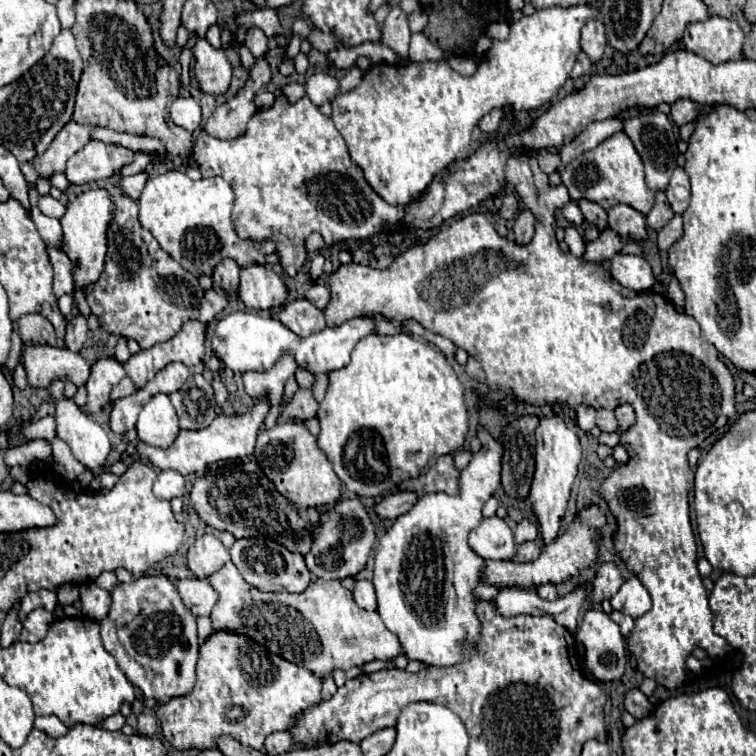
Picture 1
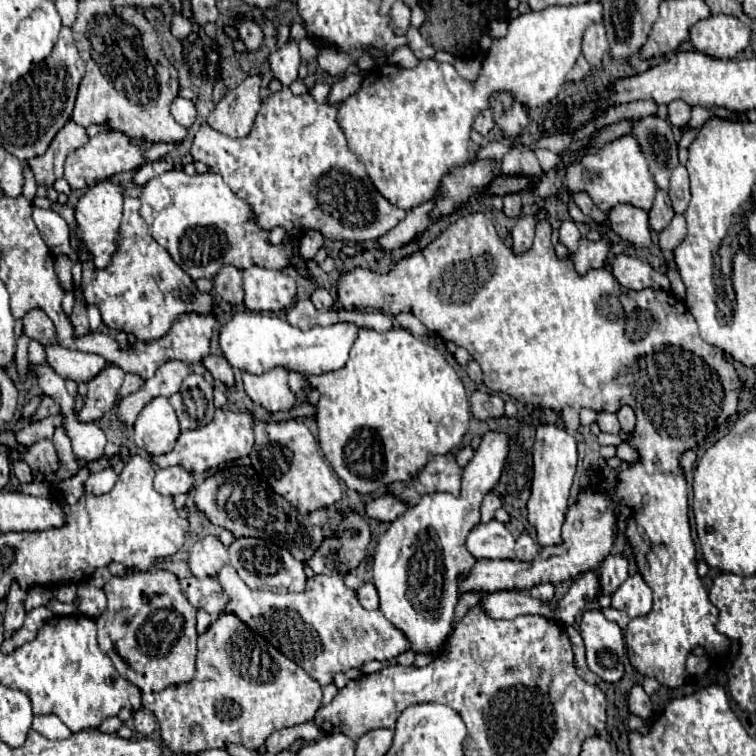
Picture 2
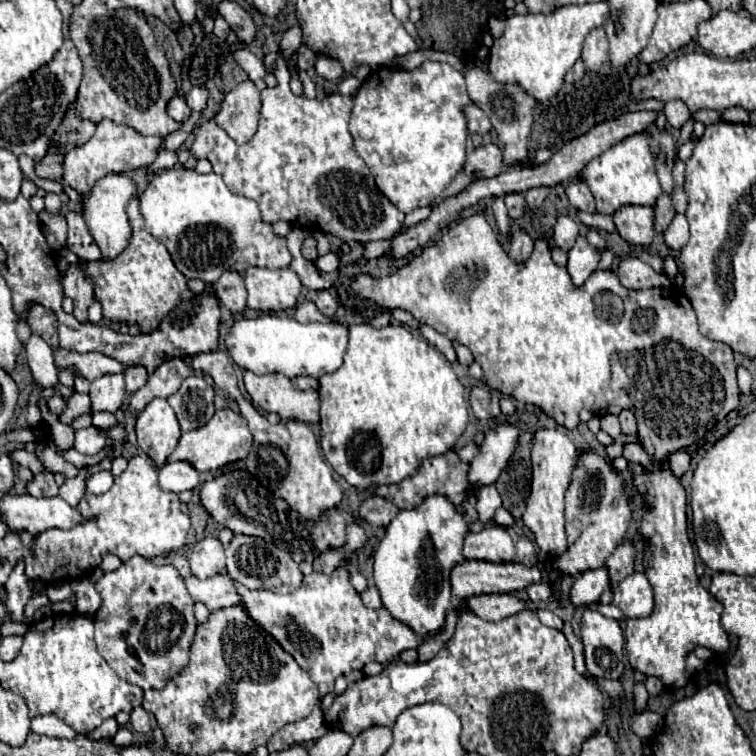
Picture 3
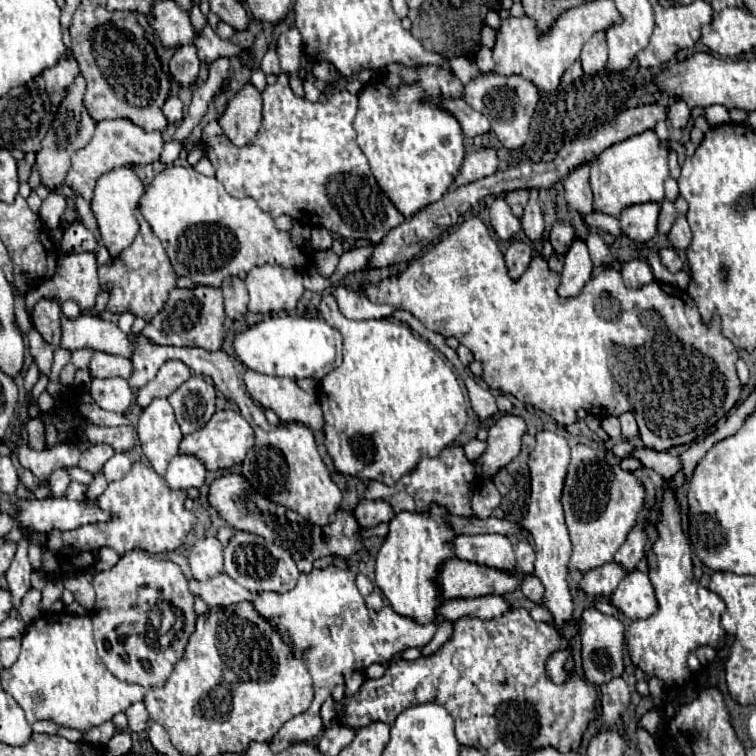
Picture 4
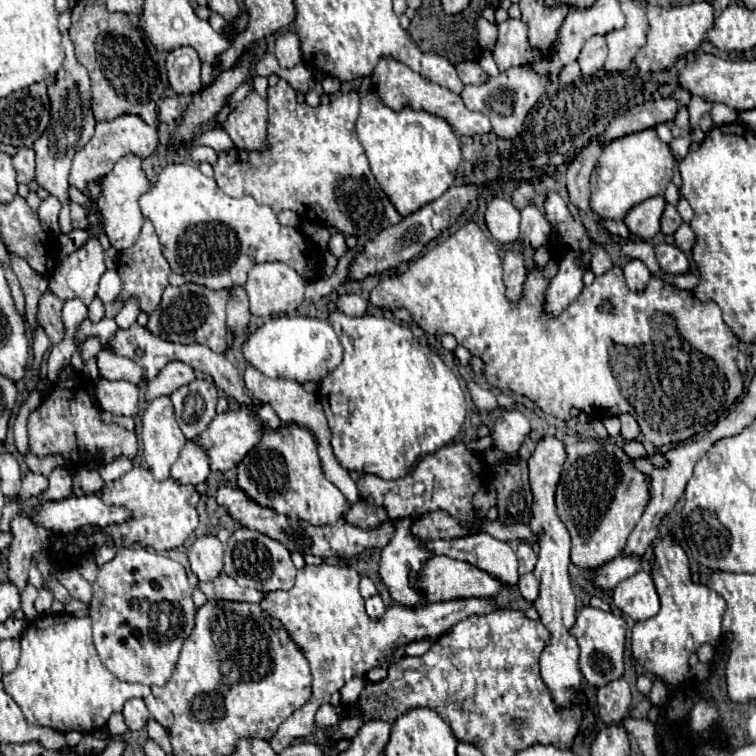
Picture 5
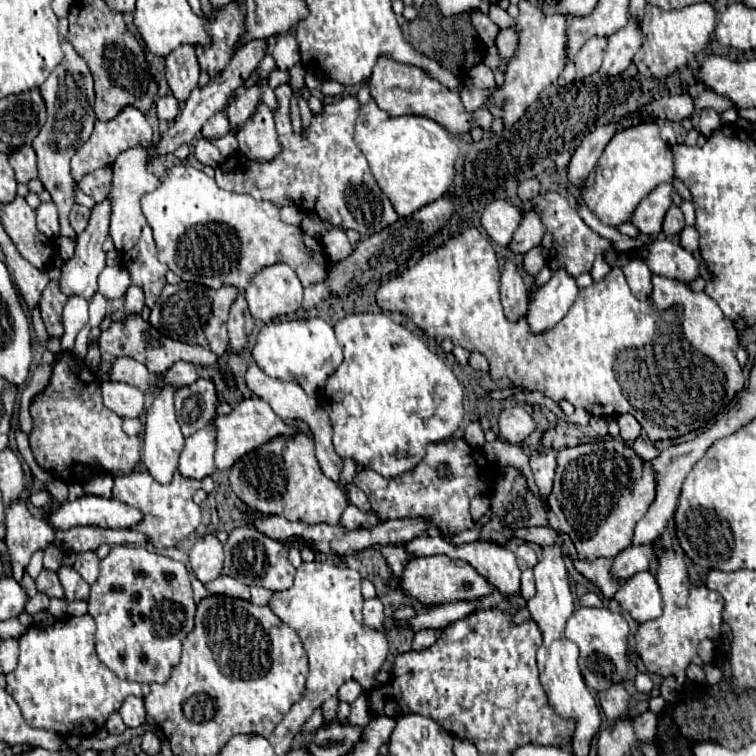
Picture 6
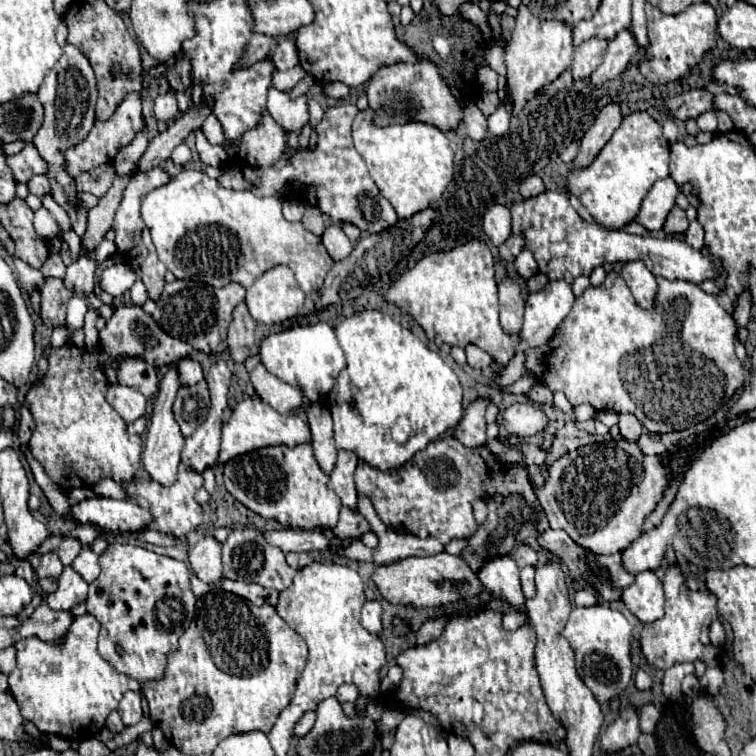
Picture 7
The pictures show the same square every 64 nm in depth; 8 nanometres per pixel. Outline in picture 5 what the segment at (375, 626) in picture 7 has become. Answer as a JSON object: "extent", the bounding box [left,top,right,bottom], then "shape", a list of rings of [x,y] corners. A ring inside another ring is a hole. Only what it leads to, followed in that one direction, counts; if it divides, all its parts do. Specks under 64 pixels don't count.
{"extent":[366,594,386,620],"shape":[[[378,594],[366,600],[366,614],[368,614],[372,620],[382,618],[384,612],[386,612],[386,608],[384,608],[384,602],[382,602],[382,598],[380,598]]]}

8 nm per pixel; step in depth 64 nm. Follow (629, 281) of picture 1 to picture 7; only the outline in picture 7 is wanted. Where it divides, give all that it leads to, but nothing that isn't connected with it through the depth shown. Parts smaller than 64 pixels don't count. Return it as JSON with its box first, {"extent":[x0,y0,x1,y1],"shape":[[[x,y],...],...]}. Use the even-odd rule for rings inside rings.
{"extent":[620,260,658,310],"shape":[[[642,260],[626,262],[620,270],[620,276],[628,284],[636,304],[650,310],[654,306],[654,300],[656,300],[658,284],[656,284],[654,274],[646,268],[646,264]]]}

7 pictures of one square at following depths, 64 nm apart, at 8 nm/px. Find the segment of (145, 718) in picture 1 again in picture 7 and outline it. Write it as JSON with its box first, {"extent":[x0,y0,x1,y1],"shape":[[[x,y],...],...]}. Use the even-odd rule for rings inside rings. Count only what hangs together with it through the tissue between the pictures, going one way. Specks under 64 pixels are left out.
{"extent":[118,692,142,726],"shape":[[[124,692],[122,700],[120,700],[120,706],[118,706],[118,712],[122,716],[122,722],[126,726],[134,726],[140,718],[142,718],[142,706],[140,706],[140,694],[138,692]]]}

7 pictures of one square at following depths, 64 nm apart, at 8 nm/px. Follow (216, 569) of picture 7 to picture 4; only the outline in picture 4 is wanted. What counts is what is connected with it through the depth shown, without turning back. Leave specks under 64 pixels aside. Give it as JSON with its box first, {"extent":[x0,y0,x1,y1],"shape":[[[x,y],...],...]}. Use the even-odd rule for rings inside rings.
{"extent":[188,536,222,580],"shape":[[[214,536],[200,538],[192,544],[188,552],[192,576],[196,580],[208,580],[222,572],[222,544]]]}

